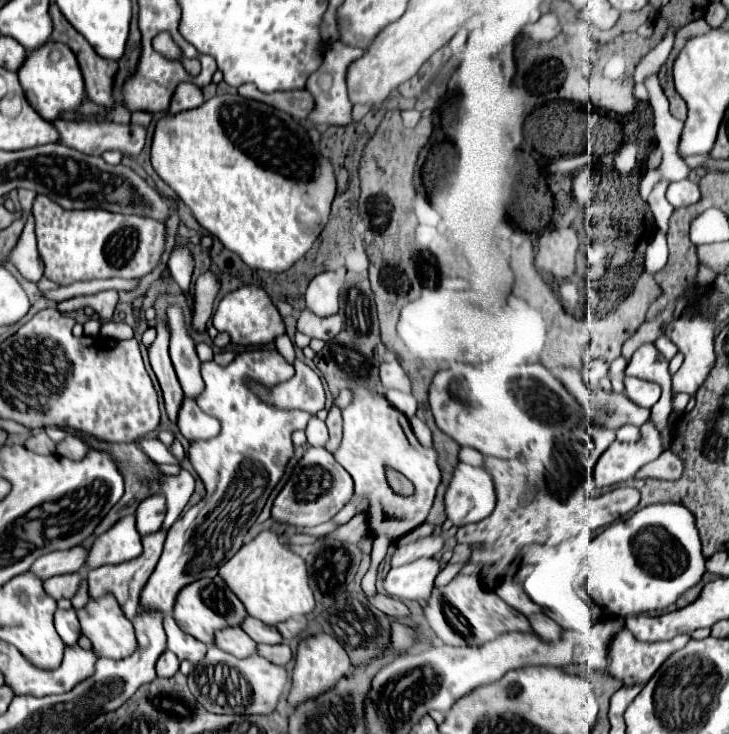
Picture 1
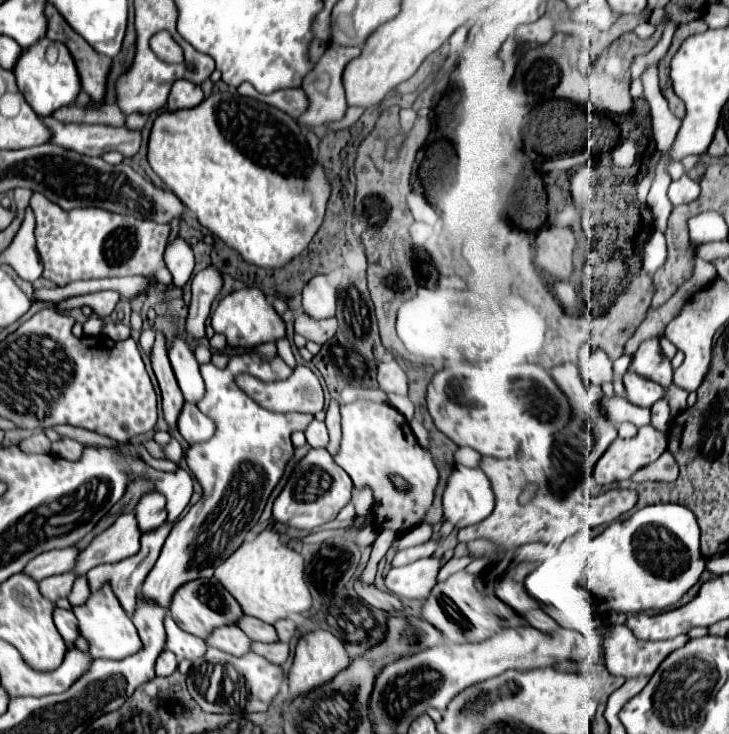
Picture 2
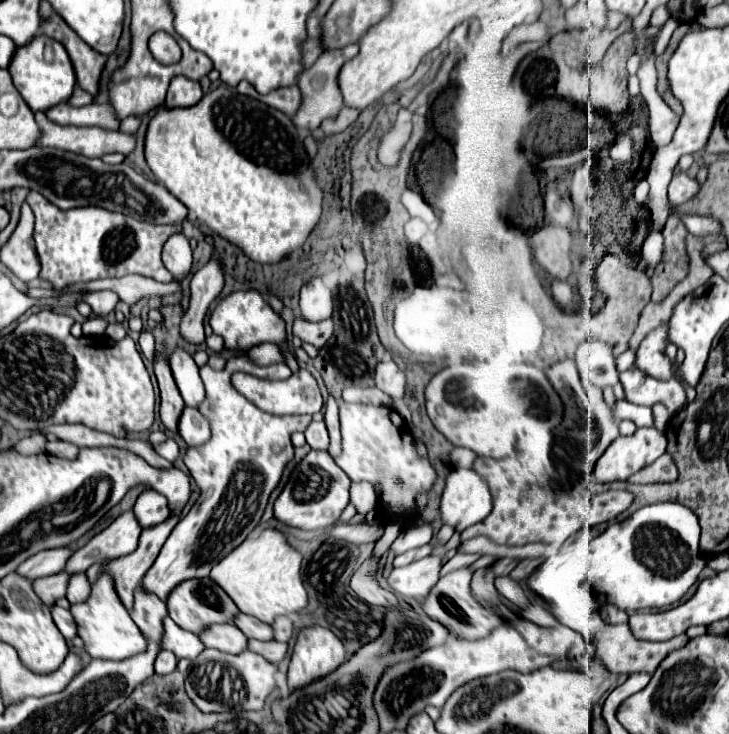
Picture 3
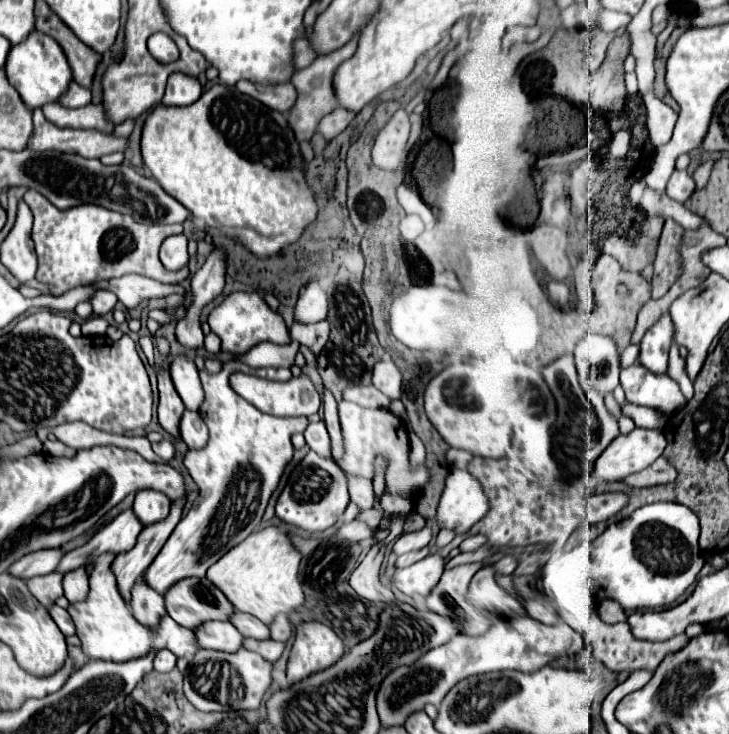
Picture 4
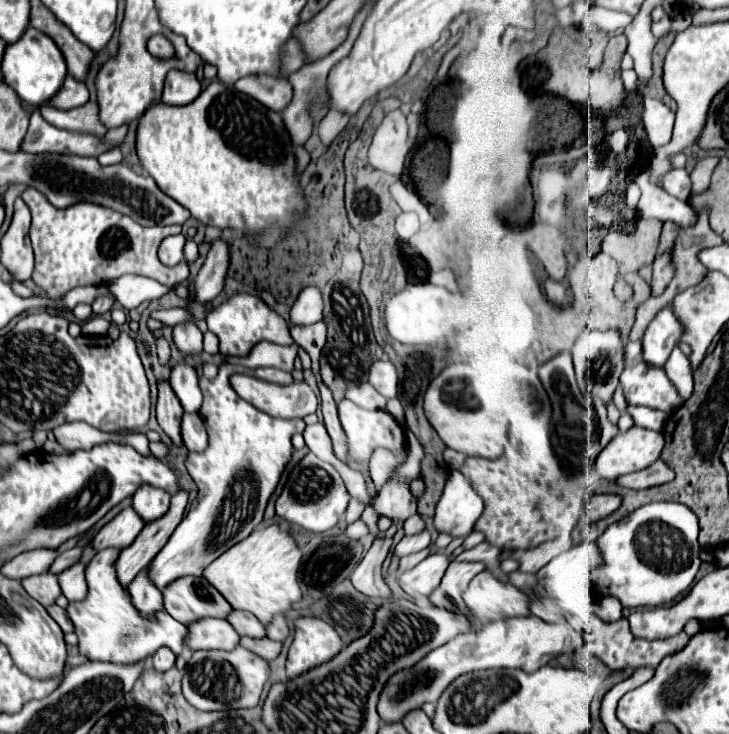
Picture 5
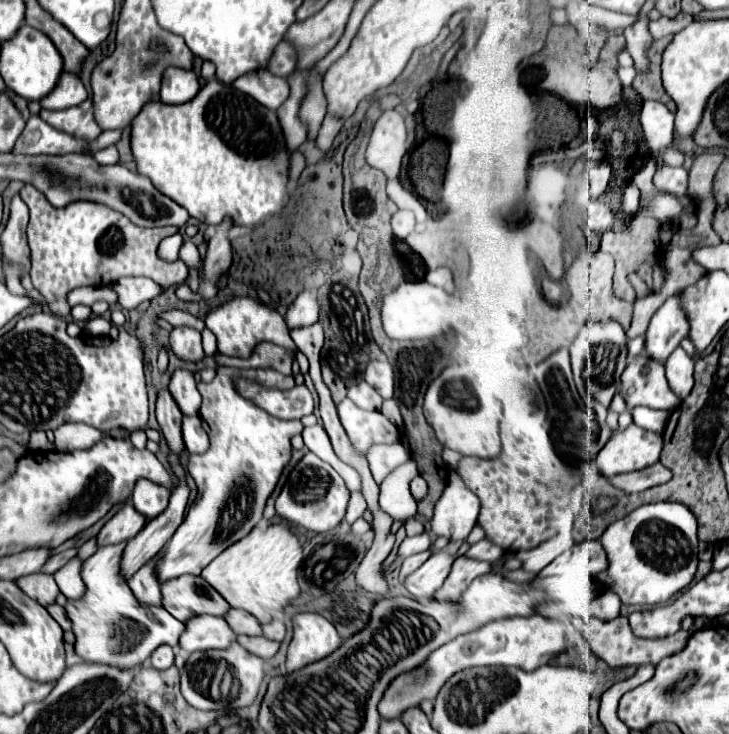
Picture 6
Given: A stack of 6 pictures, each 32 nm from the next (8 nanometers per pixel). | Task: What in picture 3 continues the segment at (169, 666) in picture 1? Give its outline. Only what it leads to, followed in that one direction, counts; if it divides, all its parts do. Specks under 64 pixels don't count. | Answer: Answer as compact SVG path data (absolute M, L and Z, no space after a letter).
M162 650L154 662L154 670L156 674L170 674L172 670L176 670L176 664L178 664L178 658L172 652Z

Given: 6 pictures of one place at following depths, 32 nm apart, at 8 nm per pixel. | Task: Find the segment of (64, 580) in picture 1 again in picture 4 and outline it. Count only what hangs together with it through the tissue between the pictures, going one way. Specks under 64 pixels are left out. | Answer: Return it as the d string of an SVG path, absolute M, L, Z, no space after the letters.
M48 574L48 576L36 576L36 578L28 578L28 590L32 592L32 596L46 608L50 608L56 598L62 596L62 574Z

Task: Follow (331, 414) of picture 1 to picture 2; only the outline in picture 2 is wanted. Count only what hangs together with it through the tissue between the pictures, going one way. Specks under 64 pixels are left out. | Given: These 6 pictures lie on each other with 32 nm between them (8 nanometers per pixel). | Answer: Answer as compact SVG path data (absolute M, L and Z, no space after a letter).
M330 400L328 408L326 408L326 426L330 432L330 444L328 444L328 452L334 456L336 450L340 450L340 412L338 412L338 404L336 400Z

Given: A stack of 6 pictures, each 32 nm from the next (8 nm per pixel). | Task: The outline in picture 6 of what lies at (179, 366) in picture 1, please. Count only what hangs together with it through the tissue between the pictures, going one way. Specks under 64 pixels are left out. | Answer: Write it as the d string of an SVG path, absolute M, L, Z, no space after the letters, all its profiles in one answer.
M176 370L170 380L170 394L176 400L184 416L196 416L200 408L200 392L196 388L196 378L188 370Z

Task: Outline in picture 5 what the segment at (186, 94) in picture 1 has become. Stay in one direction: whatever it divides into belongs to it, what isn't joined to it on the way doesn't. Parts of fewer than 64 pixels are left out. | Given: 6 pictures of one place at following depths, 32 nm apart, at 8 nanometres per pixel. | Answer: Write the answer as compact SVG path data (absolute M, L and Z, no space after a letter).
M168 72L168 82L164 82L164 92L162 92L162 102L172 104L172 106L184 106L196 100L200 94L200 82L196 74L190 72Z

